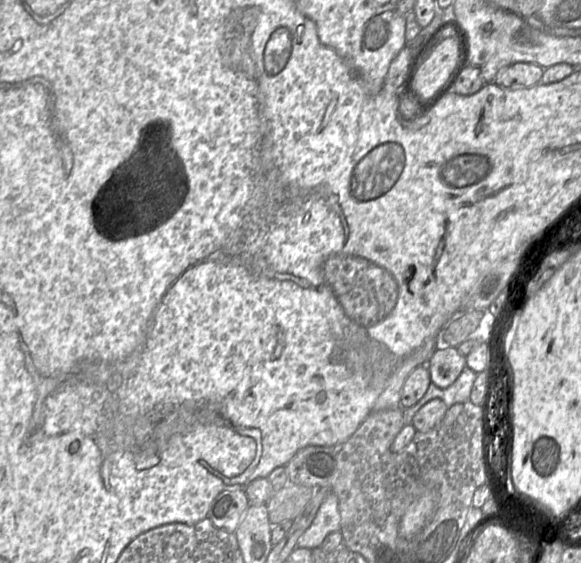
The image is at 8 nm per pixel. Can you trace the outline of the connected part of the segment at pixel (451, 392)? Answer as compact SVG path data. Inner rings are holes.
M465 367L455 382L447 388L439 388L430 383L424 396L414 405L403 409L403 420L405 425L412 424L414 415L418 410L432 399L441 399L447 408L454 404L463 403L470 400L471 390L477 373Z

